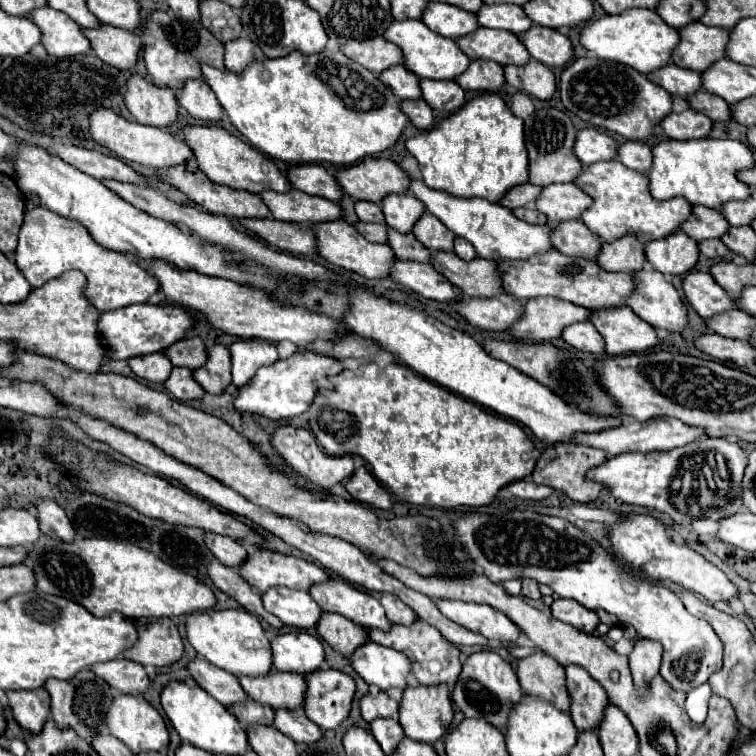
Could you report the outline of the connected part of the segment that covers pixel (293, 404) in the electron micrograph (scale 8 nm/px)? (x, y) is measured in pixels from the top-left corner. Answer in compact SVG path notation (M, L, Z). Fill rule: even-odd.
M300 350L286 360L276 360L270 366L262 366L248 384L238 388L234 394L234 408L240 412L258 414L270 420L292 418L308 410L308 404L314 400L318 388L332 388L328 382L330 376L342 370L342 362L332 360L330 356L320 356L310 350Z

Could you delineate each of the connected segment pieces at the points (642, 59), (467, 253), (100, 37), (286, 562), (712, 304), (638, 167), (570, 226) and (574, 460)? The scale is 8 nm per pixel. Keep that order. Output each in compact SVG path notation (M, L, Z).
M632 8L622 14L606 14L598 20L590 20L582 30L580 42L586 50L594 52L602 60L620 62L636 68L642 74L656 72L668 64L672 64L672 52L680 44L680 34L676 28L668 26L656 10L648 8Z
M456 238L456 242L454 242L454 252L456 252L462 260L474 260L474 258L476 258L476 250L474 250L472 244L468 244L468 240L464 240L464 238Z
M112 26L94 28L94 30L84 28L84 34L90 38L92 50L102 62L106 62L118 70L136 68L138 56L144 46L138 34L124 32L122 28L112 28Z
M266 548L254 550L248 556L244 568L240 568L240 576L258 592L266 592L276 586L308 592L314 584L328 582L326 570L322 570L318 564Z
M690 272L684 278L684 292L692 308L704 318L710 320L722 312L736 310L736 304L726 294L722 286L708 272Z
M630 140L630 142L624 142L624 144L620 146L620 156L618 156L618 160L620 160L624 166L636 170L636 172L648 174L648 170L652 168L654 156L652 156L652 150L650 150L648 144Z
M566 220L556 224L556 250L560 250L564 256L596 262L600 248L602 240L592 234L582 220Z
M558 442L558 444L548 446L548 448L540 454L538 464L536 464L534 472L532 472L532 482L534 482L534 484L550 486L550 488L562 492L564 496L568 496L572 502L584 502L584 504L586 504L586 502L592 502L592 500L598 498L602 486L596 484L596 482L588 482L588 480L584 478L584 474L586 474L590 468L602 464L604 460L606 460L606 454L600 452L600 450L596 450L596 448L576 446L576 444L572 444L572 442L568 442L568 444Z

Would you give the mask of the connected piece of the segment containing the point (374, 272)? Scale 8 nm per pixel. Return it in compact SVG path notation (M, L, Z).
M334 220L334 222L324 222L316 224L314 232L318 236L318 252L322 258L332 262L334 266L340 266L348 272L356 272L362 278L388 278L390 270L394 266L394 252L388 244L374 244L368 242L352 224L346 220Z

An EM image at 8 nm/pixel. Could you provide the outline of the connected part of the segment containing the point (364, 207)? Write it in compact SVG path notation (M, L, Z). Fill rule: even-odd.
M356 202L356 214L358 214L358 218L360 220L364 220L364 222L384 222L384 212L382 212L382 208L378 206L378 204L374 204L374 202Z

